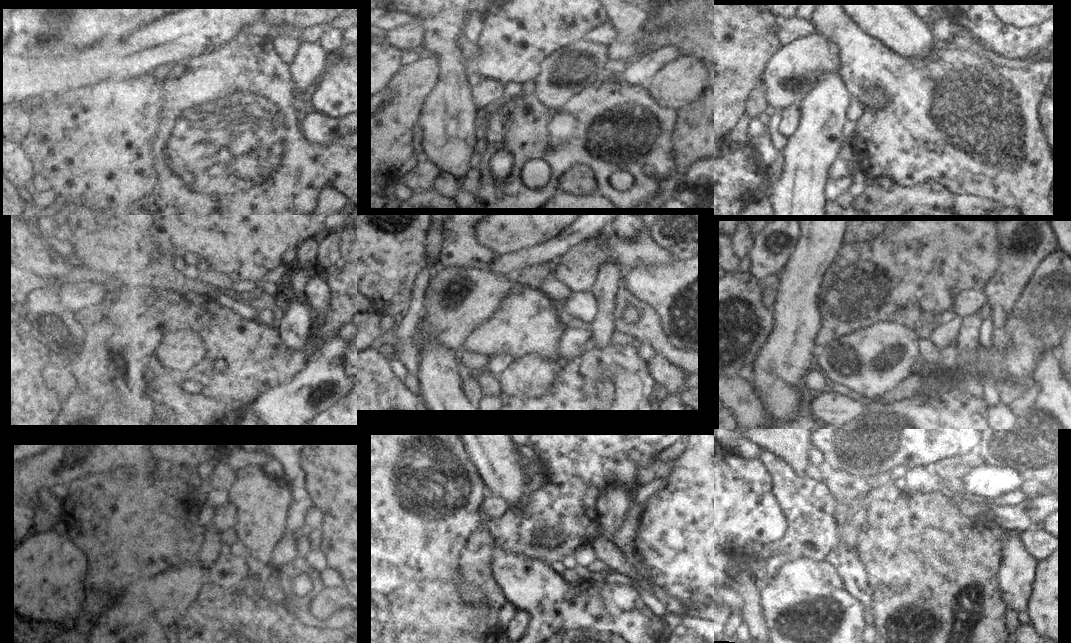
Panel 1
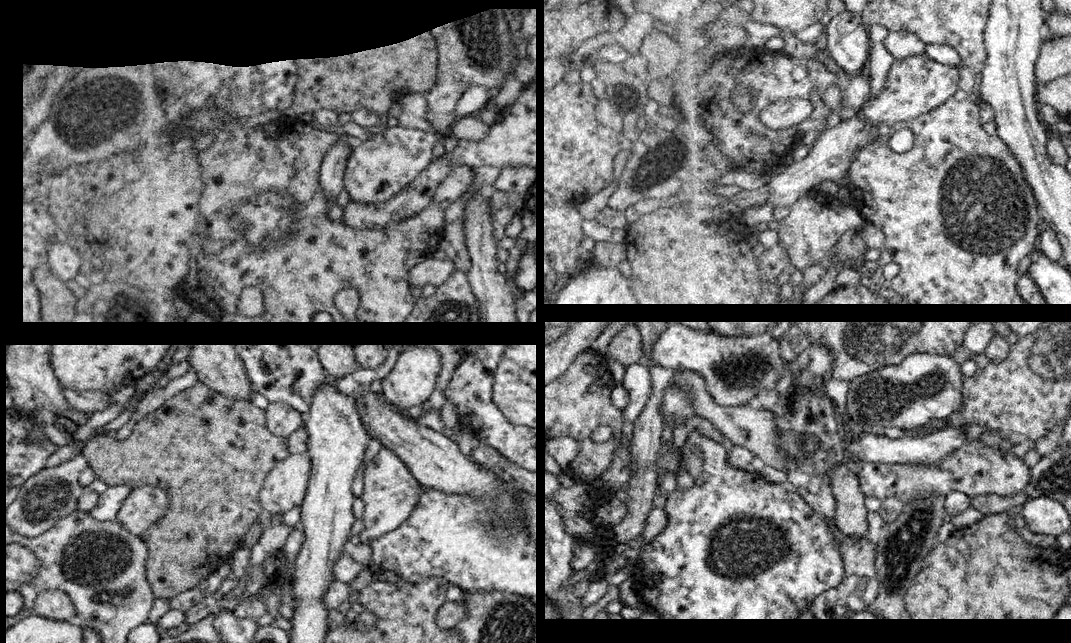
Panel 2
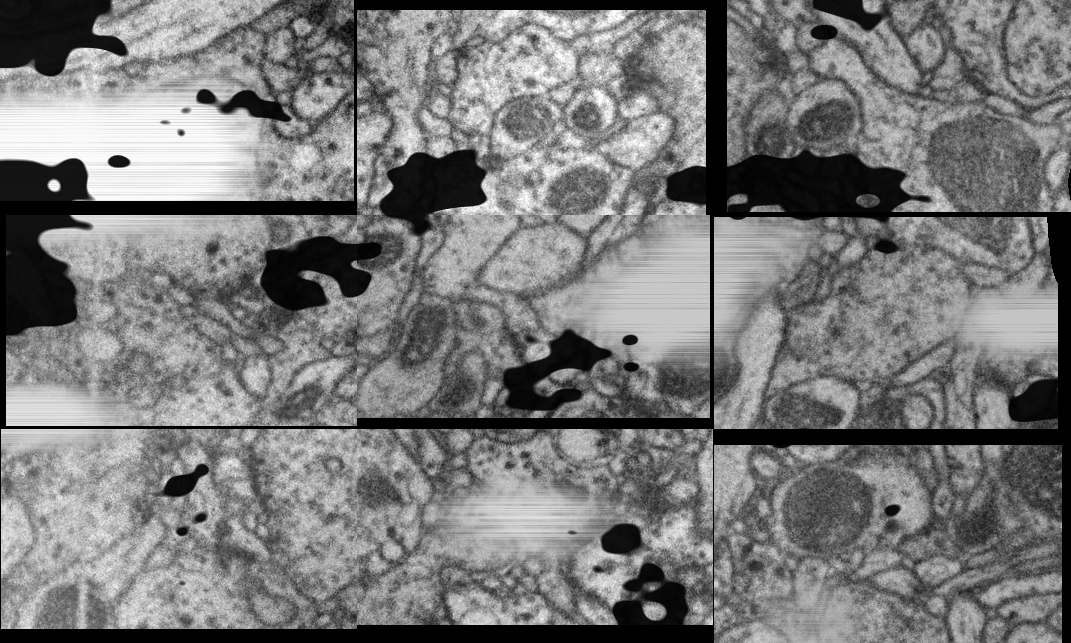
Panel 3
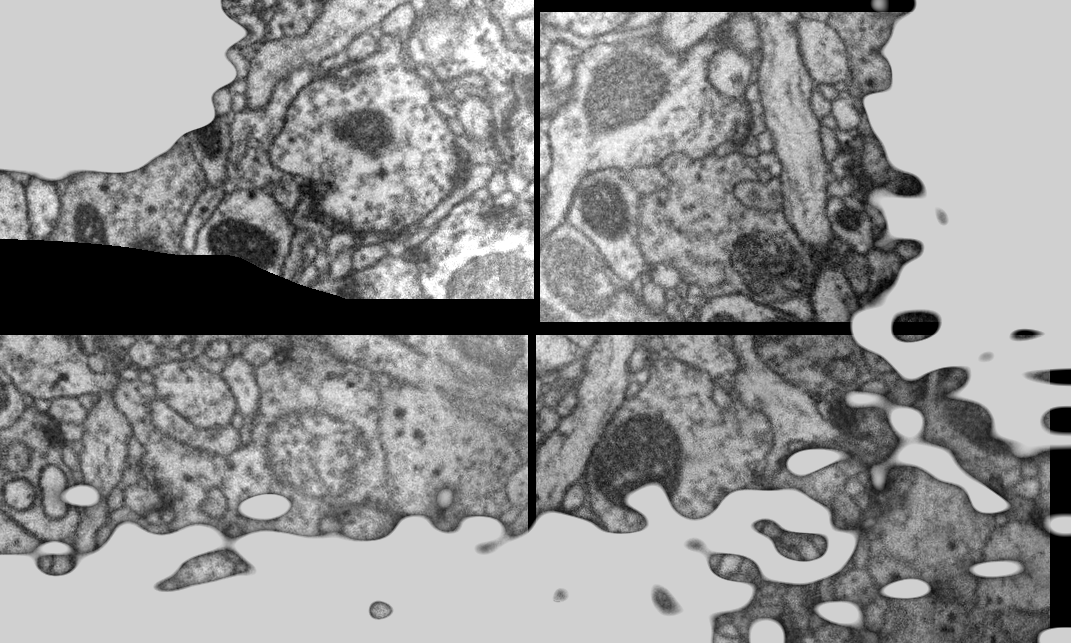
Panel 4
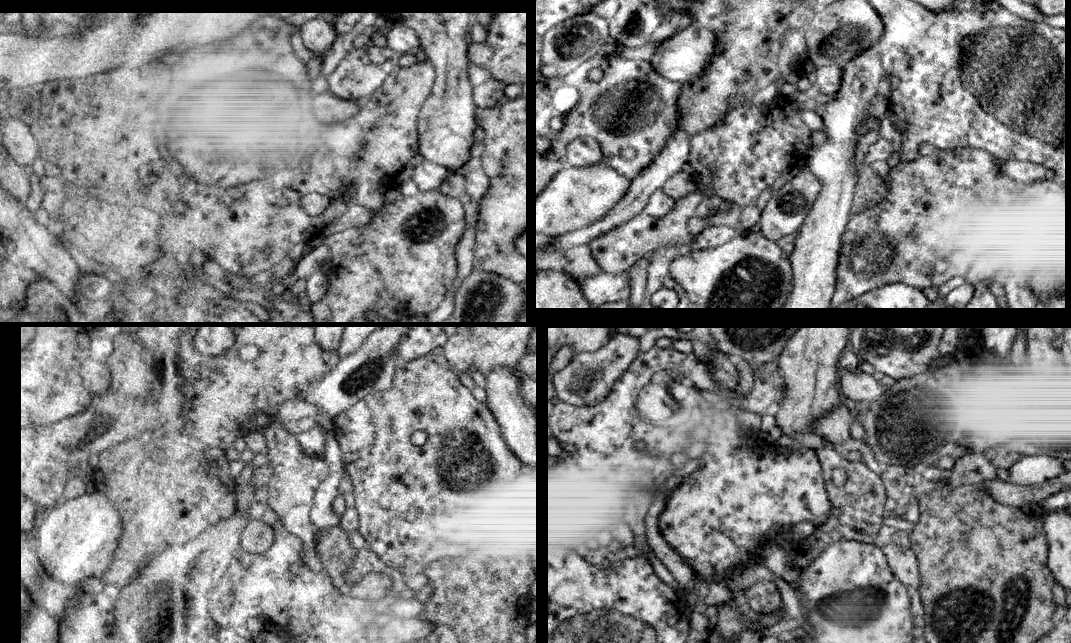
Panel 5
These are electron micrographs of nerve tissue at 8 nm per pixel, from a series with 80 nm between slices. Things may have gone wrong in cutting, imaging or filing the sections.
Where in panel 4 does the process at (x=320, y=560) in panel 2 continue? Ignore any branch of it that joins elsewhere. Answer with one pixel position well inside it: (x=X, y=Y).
(x=786, y=88)

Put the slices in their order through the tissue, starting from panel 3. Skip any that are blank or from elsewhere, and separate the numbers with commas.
3, 5, 1, 4, 2

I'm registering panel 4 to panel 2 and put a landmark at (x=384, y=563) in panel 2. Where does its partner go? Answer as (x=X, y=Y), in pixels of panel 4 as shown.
(x=728, y=132)

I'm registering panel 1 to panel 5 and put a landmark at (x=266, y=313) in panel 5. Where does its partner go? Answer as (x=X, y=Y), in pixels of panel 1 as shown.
(x=263, y=317)

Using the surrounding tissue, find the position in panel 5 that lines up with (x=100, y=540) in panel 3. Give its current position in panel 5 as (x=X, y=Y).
(x=191, y=527)

